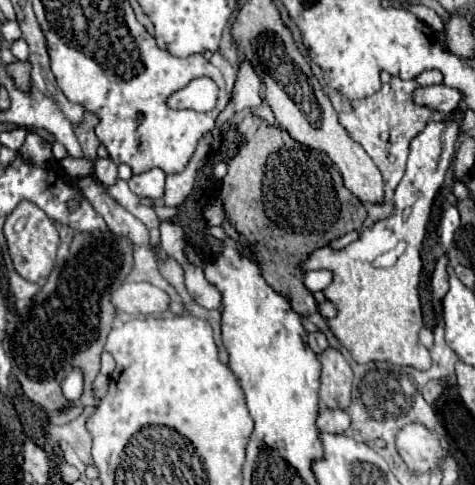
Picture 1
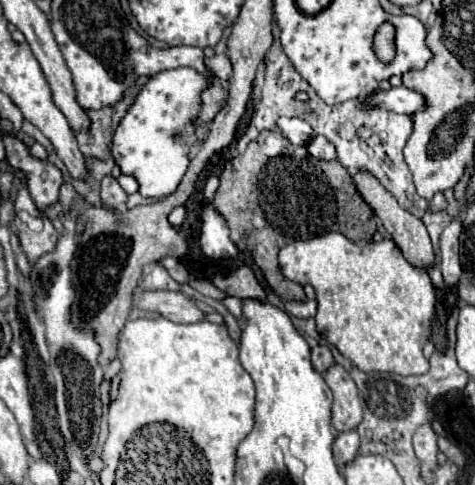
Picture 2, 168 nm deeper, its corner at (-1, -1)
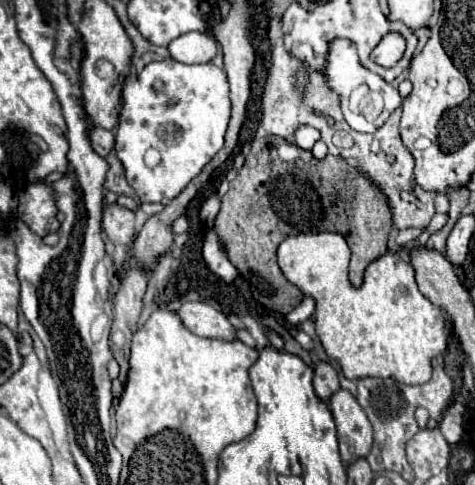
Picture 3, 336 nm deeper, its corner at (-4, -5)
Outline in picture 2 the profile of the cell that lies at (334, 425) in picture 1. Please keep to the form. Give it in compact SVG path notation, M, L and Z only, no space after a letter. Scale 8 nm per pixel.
M356 429L338 433L338 437L332 443L332 451L334 451L336 463L350 461L358 453L358 433L356 433Z

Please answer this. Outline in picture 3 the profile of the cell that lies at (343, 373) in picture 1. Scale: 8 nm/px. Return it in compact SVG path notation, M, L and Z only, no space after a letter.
M341 389L329 399L329 409L337 425L343 463L351 465L357 459L367 457L373 443L373 427L357 399L349 391Z

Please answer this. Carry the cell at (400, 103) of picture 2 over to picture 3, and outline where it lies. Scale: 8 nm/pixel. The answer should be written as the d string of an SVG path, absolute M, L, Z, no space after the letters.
M347 39L329 41L323 79L325 79L327 89L331 89L339 95L345 121L349 123L351 129L355 129L359 133L375 133L379 127L383 127L383 123L389 119L389 115L403 101L395 87L391 87L383 77L379 77L377 73L373 73L361 65L355 43L347 41Z

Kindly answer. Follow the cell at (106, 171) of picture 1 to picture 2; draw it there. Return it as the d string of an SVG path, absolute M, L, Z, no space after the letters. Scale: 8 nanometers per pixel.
M106 175L102 179L102 203L106 207L114 207L114 209L124 209L124 203L126 203L126 193L124 189L118 185L118 181L112 177L112 175Z

